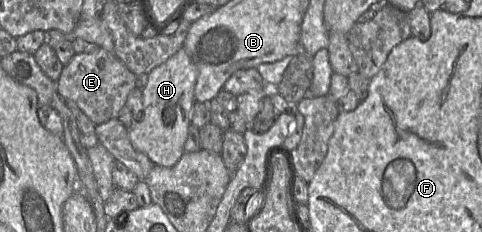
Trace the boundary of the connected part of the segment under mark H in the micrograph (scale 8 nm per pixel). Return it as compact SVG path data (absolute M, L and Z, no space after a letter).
M183 48L146 76L146 85L142 90L143 117L127 132L133 148L144 153L156 165L172 167L184 153L196 102L194 89L197 77L197 67Z

